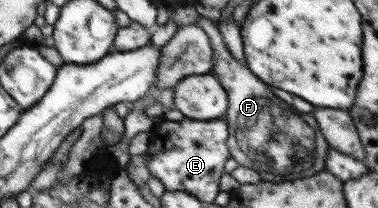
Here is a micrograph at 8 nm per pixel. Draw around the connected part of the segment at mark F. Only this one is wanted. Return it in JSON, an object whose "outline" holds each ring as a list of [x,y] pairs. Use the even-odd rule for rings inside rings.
{"outline":[[[199,16],[196,24],[209,35],[215,60],[211,73],[221,79],[220,83],[228,94],[225,118],[229,129],[226,145],[230,157],[234,158],[239,166],[258,171],[263,176],[263,181],[274,183],[307,178],[324,170],[330,146],[320,132],[305,124],[309,114],[297,112],[301,116],[299,118],[291,110],[291,106],[281,102],[281,98],[273,98],[269,88],[263,82],[259,82],[249,72],[249,68],[239,64],[230,53],[213,21]]]}

